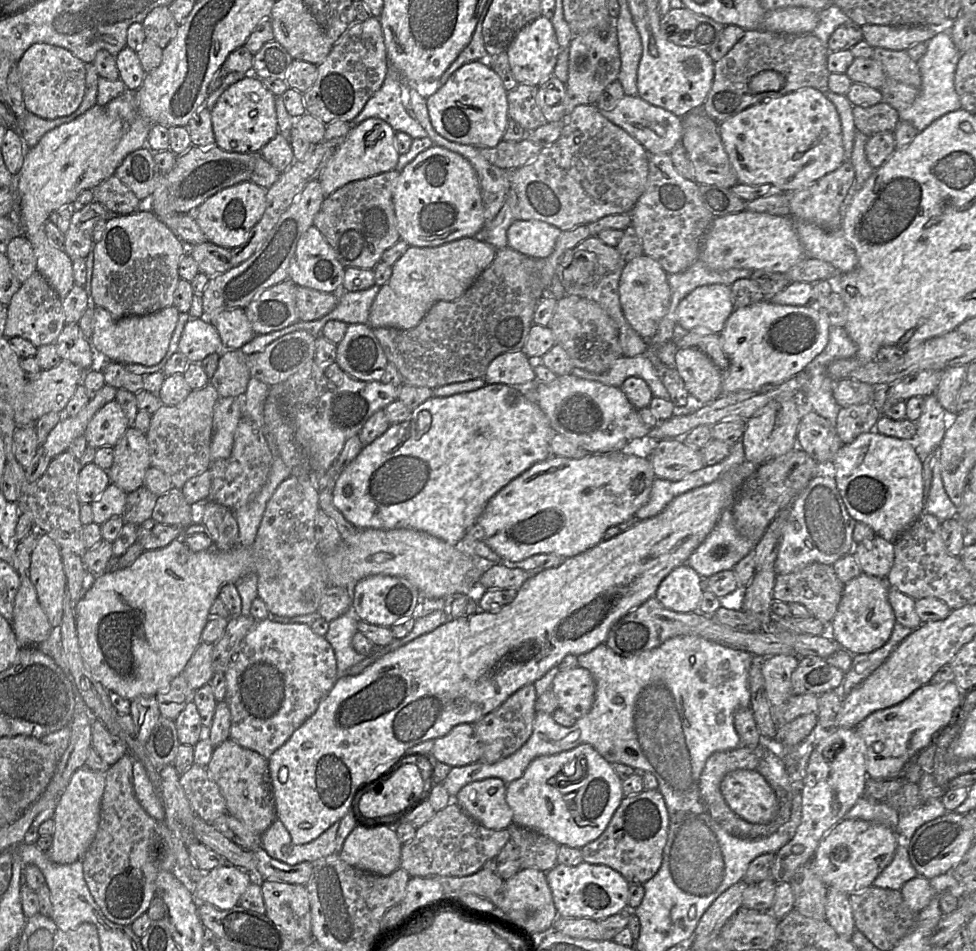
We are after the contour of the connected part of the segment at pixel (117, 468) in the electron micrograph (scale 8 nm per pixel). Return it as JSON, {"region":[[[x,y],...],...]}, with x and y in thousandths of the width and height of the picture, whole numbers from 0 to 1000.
{"region":[[[133,448],[116,470],[116,487],[110,494],[112,504],[131,519],[148,510],[153,491],[150,456]]]}

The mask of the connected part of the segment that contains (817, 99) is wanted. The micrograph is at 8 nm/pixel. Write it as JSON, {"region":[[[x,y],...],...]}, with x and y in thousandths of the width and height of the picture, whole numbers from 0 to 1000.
{"region":[[[834,91],[767,111],[737,129],[737,139],[758,193],[789,193],[793,202],[810,202],[828,196],[865,170],[860,120],[846,99]]]}

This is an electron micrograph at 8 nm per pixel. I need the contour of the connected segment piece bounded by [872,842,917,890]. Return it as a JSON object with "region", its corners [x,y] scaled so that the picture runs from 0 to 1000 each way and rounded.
{"region":[[[921,886],[913,907],[894,926],[893,931],[900,934],[923,936],[924,932],[940,921],[934,910],[930,892],[927,886]]]}

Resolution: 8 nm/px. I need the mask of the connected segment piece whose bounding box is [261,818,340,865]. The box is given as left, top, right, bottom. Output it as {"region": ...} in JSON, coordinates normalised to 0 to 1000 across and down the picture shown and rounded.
{"region":[[[283,860],[267,878],[267,891],[273,894],[278,902],[296,910],[321,906],[343,896],[347,866],[347,863],[343,864],[327,880],[317,886],[303,889],[299,885],[291,866]]]}

